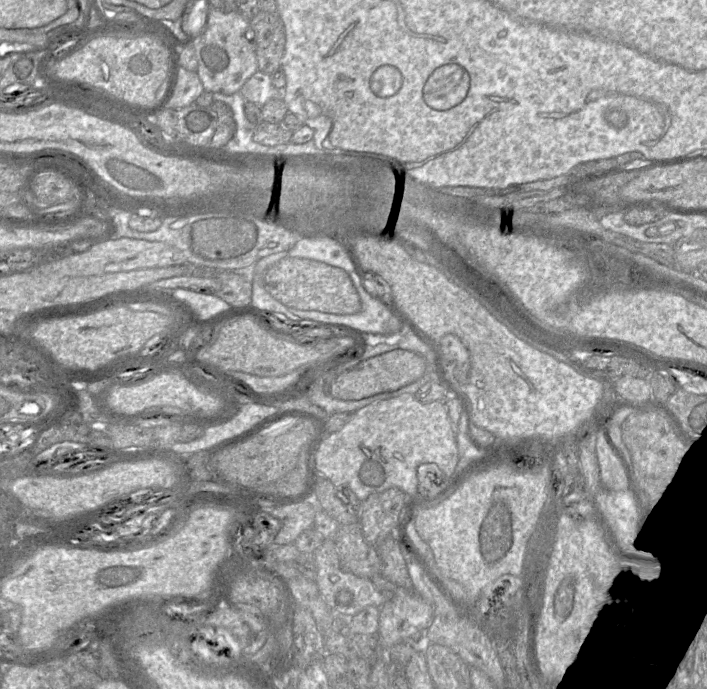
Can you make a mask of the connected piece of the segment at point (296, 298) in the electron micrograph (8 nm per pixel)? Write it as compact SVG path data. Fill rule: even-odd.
M286 257L270 267L264 277L265 289L286 307L328 314L349 315L361 310L360 297L349 275L323 262Z

